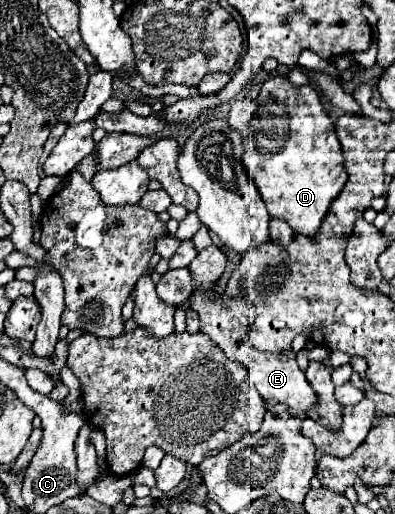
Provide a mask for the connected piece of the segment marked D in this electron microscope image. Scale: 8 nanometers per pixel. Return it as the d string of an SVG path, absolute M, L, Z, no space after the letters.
M271 77L263 83L257 101L243 99L231 105L227 123L243 137L245 169L255 181L271 217L287 221L295 233L313 237L319 231L319 225L323 223L323 217L327 215L331 201L335 201L335 197L341 193L347 181L341 145L335 135L335 125L327 115L325 107L321 105L319 91L313 85L297 87L287 77Z

